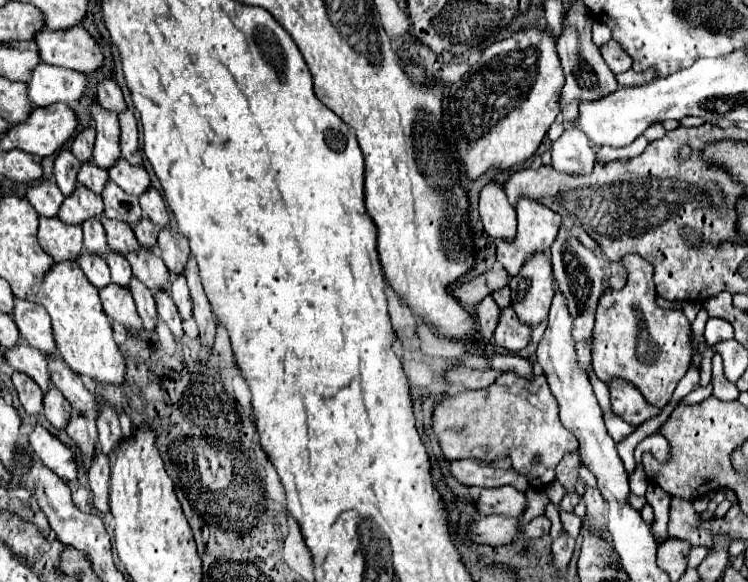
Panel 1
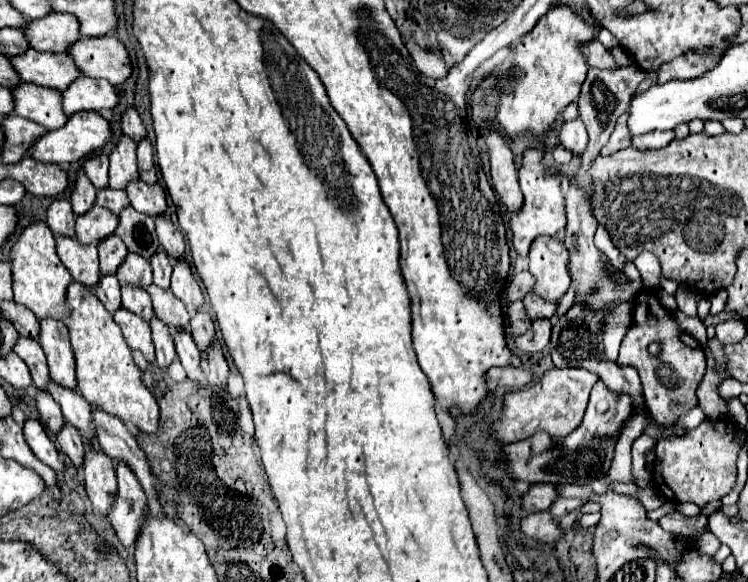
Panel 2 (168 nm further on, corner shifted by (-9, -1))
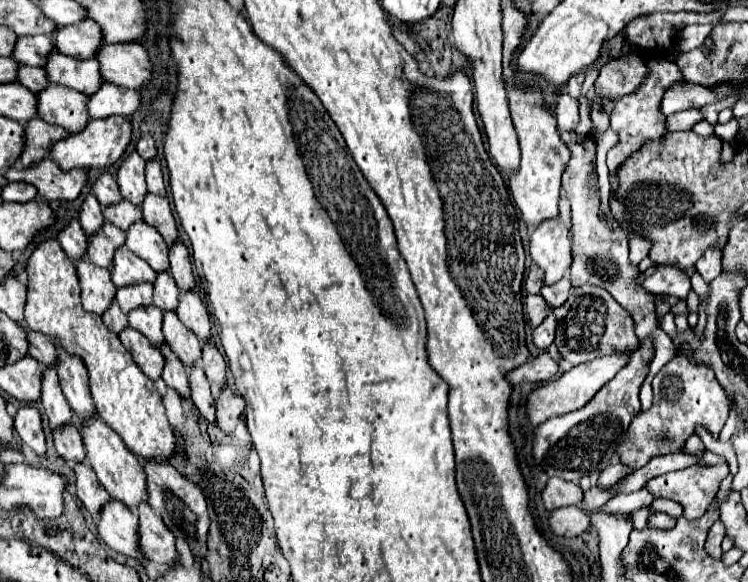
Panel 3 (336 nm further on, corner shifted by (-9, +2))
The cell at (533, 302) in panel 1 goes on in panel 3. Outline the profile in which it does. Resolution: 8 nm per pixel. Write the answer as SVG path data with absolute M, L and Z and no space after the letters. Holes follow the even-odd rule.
M560 219L544 221L530 237L530 257L544 271L544 285L554 285L570 269L568 225Z

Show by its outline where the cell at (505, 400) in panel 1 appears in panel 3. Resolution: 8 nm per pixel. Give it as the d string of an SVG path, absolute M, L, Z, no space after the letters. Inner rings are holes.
M616 353L612 357L598 357L594 361L588 361L588 363L578 365L578 367L568 369L564 375L560 375L554 381L548 381L548 383L540 385L538 389L534 389L528 395L528 401L526 401L526 419L528 419L528 423L530 425L540 425L540 423L544 423L546 419L550 419L554 415L566 415L566 413L572 413L572 411L584 407L596 395L596 391L606 381L610 381L626 363L628 363L628 357L620 355L620 353Z

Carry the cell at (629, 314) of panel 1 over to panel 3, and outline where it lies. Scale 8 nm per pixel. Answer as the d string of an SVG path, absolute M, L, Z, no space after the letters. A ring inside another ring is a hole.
M674 357L666 363L660 373L654 377L654 403L648 411L640 411L630 429L630 439L618 447L618 457L624 465L632 469L644 467L652 457L676 453L684 441L694 433L696 425L708 427L708 431L718 437L726 417L728 417L728 403L726 393L718 385L714 371L706 369L706 365L694 365L694 361L686 361L686 357Z

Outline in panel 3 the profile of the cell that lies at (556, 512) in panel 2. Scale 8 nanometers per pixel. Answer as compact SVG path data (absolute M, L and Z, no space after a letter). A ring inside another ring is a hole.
M614 463L614 465L606 467L604 473L600 473L600 481L598 481L598 485L600 485L600 489L608 489L608 487L612 487L618 479L622 479L622 477L628 475L628 473L632 473L632 469L622 467L620 463Z

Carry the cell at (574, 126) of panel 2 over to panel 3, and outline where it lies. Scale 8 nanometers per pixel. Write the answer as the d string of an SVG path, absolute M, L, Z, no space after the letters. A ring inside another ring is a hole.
M560 93L558 105L556 105L556 119L558 119L558 131L574 131L578 127L578 101L570 97L568 93Z

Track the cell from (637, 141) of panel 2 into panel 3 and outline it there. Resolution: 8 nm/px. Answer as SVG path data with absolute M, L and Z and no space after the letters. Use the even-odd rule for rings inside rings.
M692 109L692 111L686 111L686 113L670 115L666 127L668 127L668 131L688 131L698 121L702 121L702 115L700 115L698 109Z

